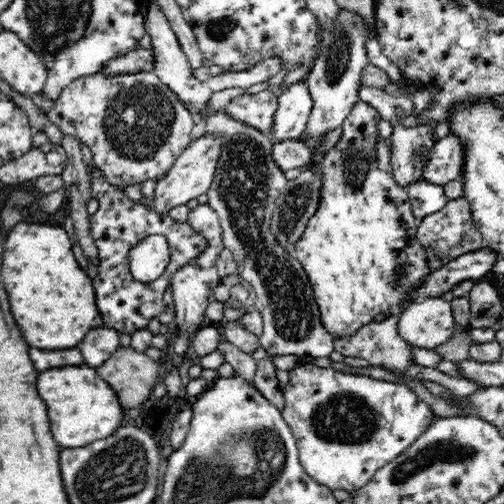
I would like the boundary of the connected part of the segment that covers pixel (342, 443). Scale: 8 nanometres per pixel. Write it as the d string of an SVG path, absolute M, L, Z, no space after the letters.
M309 361L296 365L289 372L289 382L281 391L286 401L281 416L296 440L300 464L316 482L333 491L342 489L353 494L368 484L376 470L400 456L435 420L434 411L418 400L416 393L408 386L344 373L331 366L323 368Z

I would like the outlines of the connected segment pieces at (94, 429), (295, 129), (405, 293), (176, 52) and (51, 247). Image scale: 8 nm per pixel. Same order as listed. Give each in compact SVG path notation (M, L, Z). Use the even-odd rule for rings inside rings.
M68 366L62 370L46 370L38 378L38 390L48 402L52 434L64 448L80 448L104 440L122 426L125 410L118 402L116 391L98 376L94 368Z
M302 81L292 83L277 97L277 110L269 136L273 143L300 139L312 110L312 95Z
M358 101L350 111L342 124L343 133L341 139L335 147L328 152L322 154L315 160L315 168L322 173L322 194L320 194L320 202L314 216L310 218L302 236L295 242L294 257L300 261L304 268L310 285L312 286L316 303L320 310L320 317L324 329L328 330L328 335L332 336L349 336L354 335L360 328L367 326L370 322L384 322L388 318L398 318L407 309L411 302L409 295L415 290L415 287L425 278L428 277L432 270L428 267L428 257L426 257L426 249L424 245L417 239L418 220L412 214L409 194L406 188L400 186L394 179L393 168L390 162L391 146L389 139L382 139L378 134L378 122L382 120L380 113L372 106L364 101Z
M150 1L150 6L145 16L145 31L151 38L151 49L154 56L153 71L159 76L162 83L166 84L170 90L178 95L178 99L188 107L192 116L196 118L199 112L208 106L208 100L210 100L210 96L214 92L226 90L226 88L250 88L254 84L260 84L260 82L268 80L271 76L278 74L284 69L281 58L272 56L268 60L260 60L261 62L259 64L256 64L249 70L243 72L224 71L207 81L200 81L192 76L191 65L182 50L176 33L167 23L165 14L159 9L159 4L155 1Z
M17 223L14 230L8 234L4 242L4 264L2 264L2 280L10 298L10 310L14 314L16 324L24 332L24 338L30 346L42 350L62 350L80 345L84 334L74 332L88 332L93 329L94 318L99 315L96 305L96 294L93 280L87 272L79 266L74 253L72 242L64 227L40 223Z

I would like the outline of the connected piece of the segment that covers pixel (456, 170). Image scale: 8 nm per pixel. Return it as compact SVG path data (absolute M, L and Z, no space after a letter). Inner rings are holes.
M451 133L436 140L423 166L423 179L440 186L460 179L464 168L464 151L459 138Z

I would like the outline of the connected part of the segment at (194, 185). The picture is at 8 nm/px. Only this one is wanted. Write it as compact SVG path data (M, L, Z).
M205 134L192 141L168 169L166 176L155 181L155 189L150 197L142 197L141 203L154 212L168 215L176 206L184 205L202 194L206 194L211 187L213 176L220 158L223 138L215 134Z

